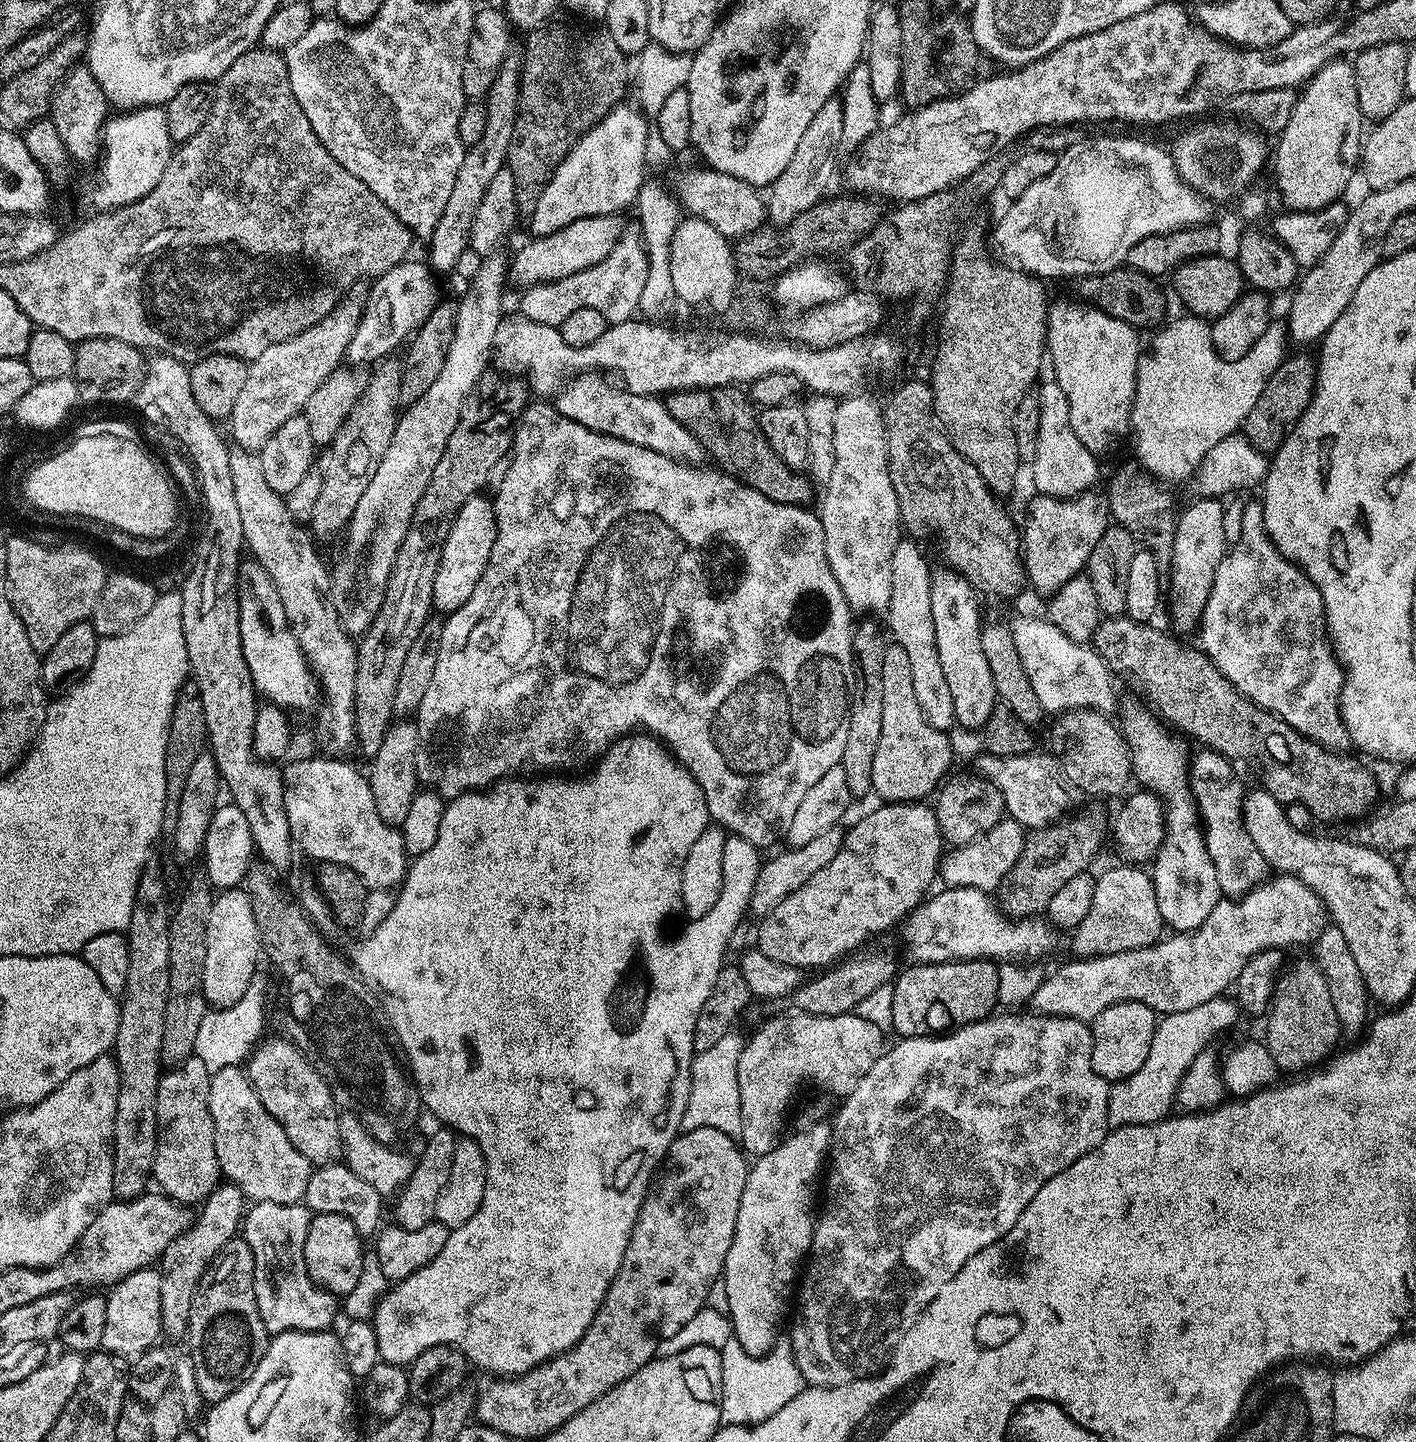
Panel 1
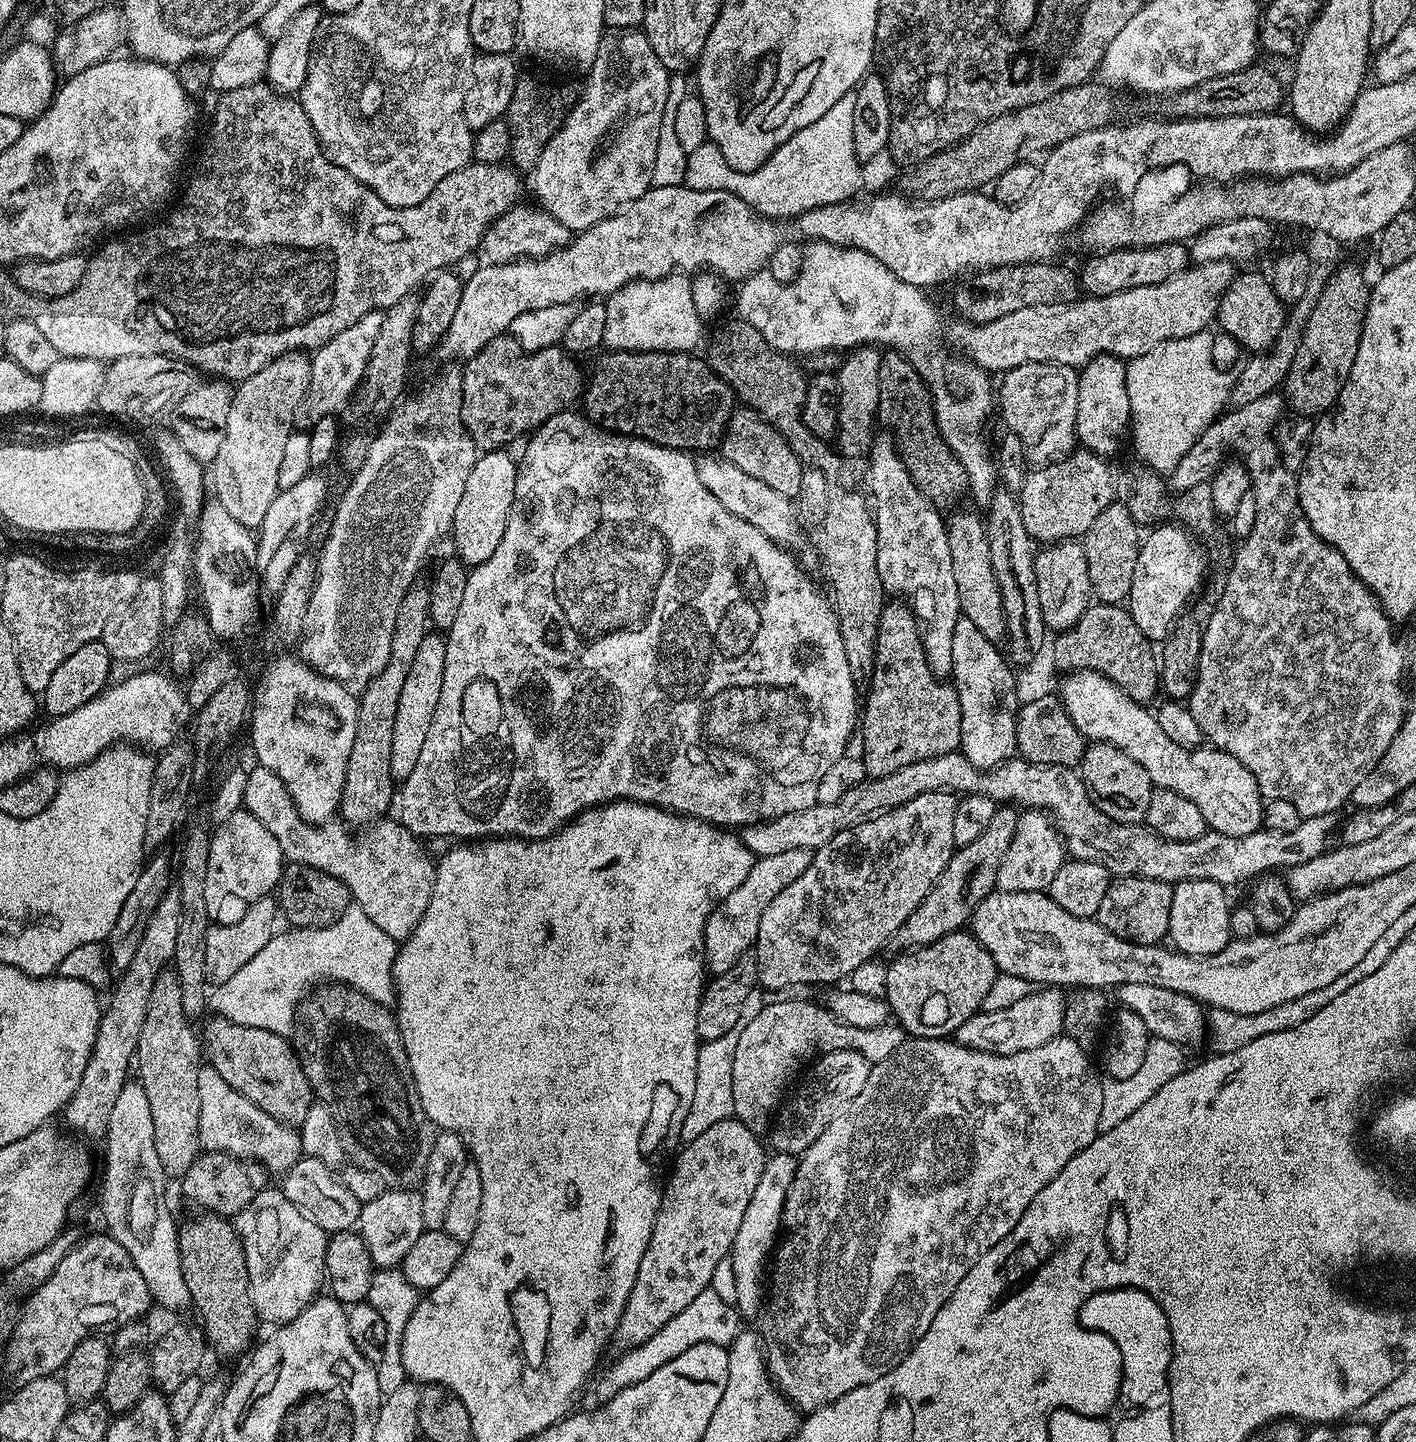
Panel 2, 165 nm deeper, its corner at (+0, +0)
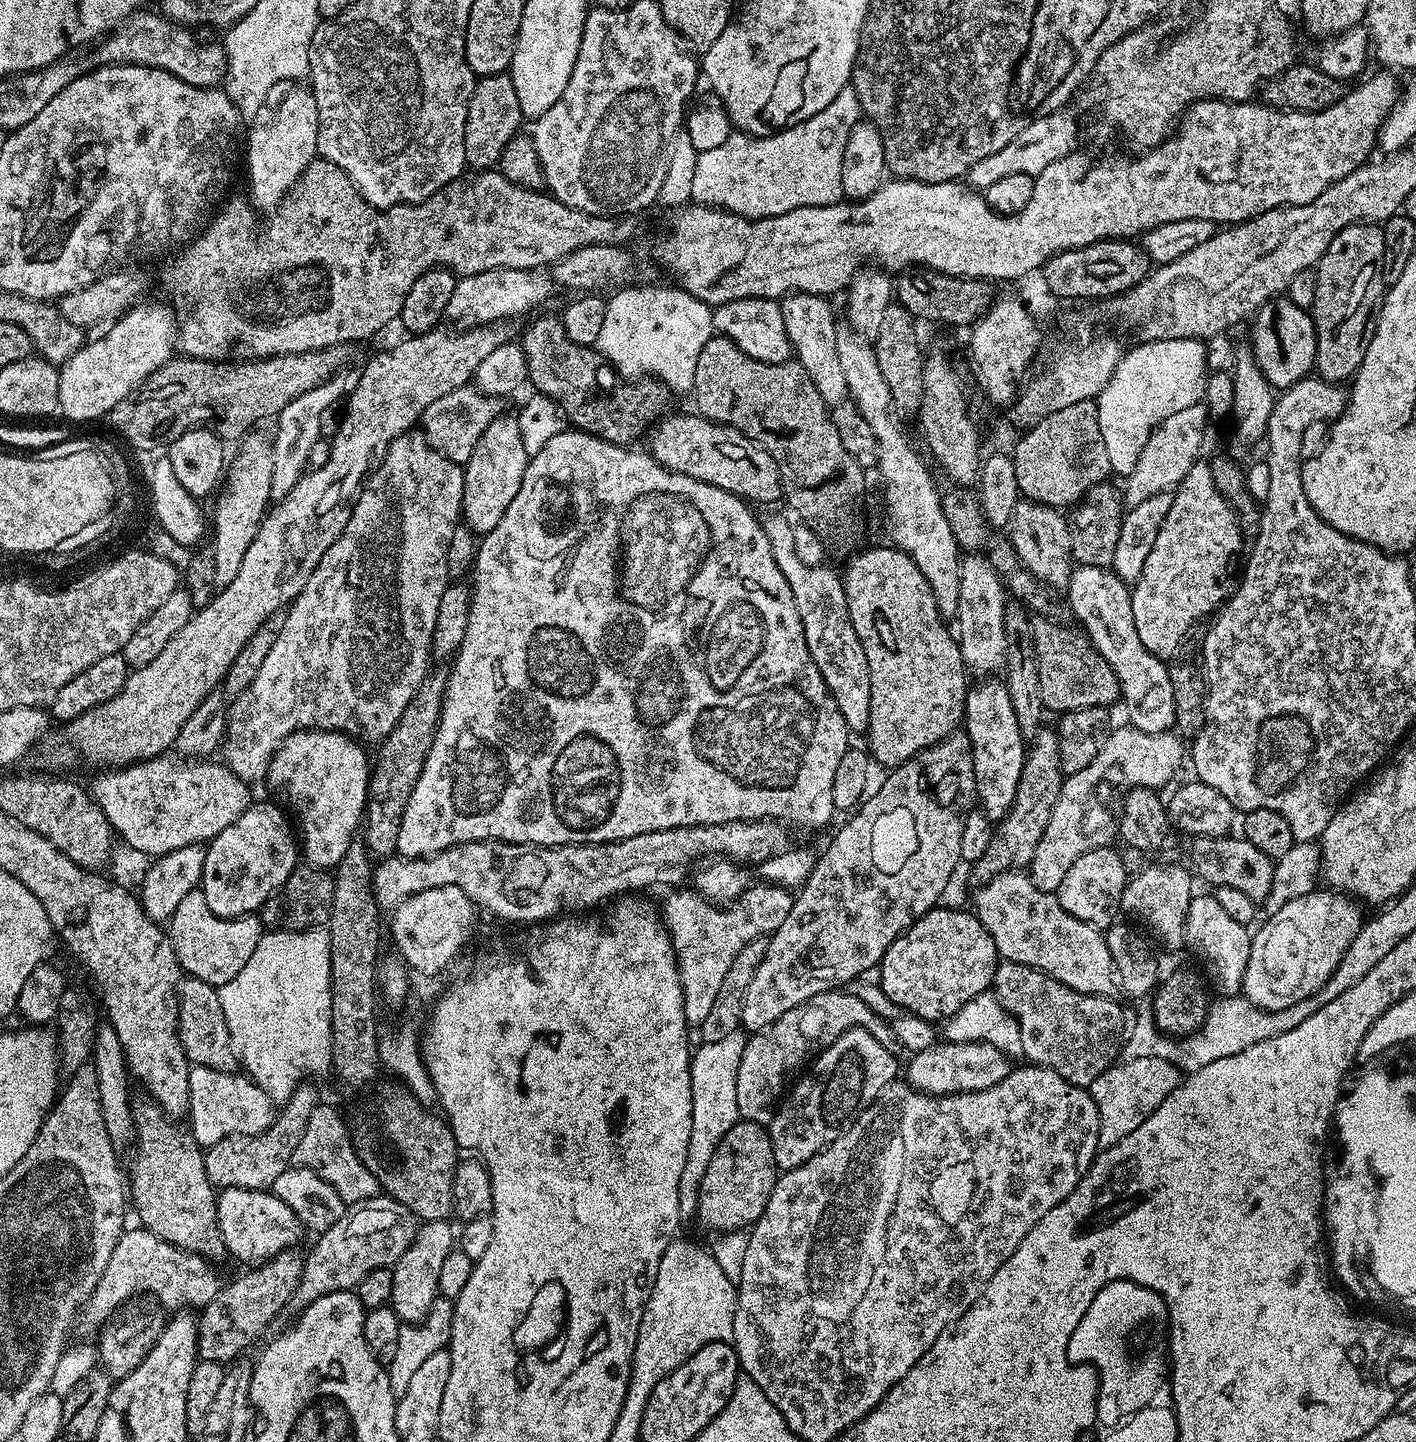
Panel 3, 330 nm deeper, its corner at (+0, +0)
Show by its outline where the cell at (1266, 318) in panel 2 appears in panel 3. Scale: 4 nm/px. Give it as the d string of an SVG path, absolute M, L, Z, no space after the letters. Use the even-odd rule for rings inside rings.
M1287 298L1267 300L1251 317L1250 351L1273 389L1283 390L1303 380L1316 367L1316 331L1311 311L1294 306Z

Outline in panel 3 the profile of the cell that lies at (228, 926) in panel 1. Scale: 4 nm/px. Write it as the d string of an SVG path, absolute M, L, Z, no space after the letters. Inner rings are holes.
M193 894L178 902L178 910L174 910L171 920L167 921L167 931L172 937L174 954L178 958L181 969L188 976L198 978L207 984L213 984L218 990L246 962L250 962L250 954L258 950L258 942L266 931L260 922L259 915L215 916L206 906L206 898L202 894Z

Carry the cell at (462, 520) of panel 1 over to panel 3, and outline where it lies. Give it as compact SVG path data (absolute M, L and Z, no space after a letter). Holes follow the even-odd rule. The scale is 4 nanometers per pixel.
M496 416L494 422L486 426L482 438L478 438L474 454L470 454L470 458L463 465L462 520L471 532L483 534L494 530L494 526L502 522L502 514L506 514L510 502L514 502L514 494L518 494L522 486L529 459L526 446L522 446L522 430L516 416Z

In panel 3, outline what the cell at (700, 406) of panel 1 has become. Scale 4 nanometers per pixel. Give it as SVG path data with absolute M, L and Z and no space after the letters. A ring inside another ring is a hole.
M555 315L538 317L525 330L522 347L528 366L528 384L531 387L536 387L533 389L539 395L554 401L557 408L560 409L563 419L573 429L588 432L591 436L601 436L603 440L608 440L612 444L632 446L635 445L634 442L640 435L643 437L656 421L665 415L664 407L668 404L668 396L670 397L669 389L655 378L640 378L629 383L632 385L624 387L625 381L621 379L616 369L605 360L604 356L596 351L595 347L578 346L574 342L570 342L570 338L566 338L562 322Z

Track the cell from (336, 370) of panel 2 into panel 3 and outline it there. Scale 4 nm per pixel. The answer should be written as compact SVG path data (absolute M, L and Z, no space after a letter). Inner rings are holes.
M337 374L331 380L314 386L314 390L306 390L304 394L298 394L298 398L294 398L294 402L287 404L279 416L275 417L276 436L271 437L274 474L270 478L273 501L285 500L290 494L290 490L294 490L294 486L304 476L308 468L310 450L314 450L314 442L322 439L319 432L321 415L327 411L333 411L337 407L335 404L338 403L337 405L339 405L345 395L346 387L344 388L342 377L343 375Z

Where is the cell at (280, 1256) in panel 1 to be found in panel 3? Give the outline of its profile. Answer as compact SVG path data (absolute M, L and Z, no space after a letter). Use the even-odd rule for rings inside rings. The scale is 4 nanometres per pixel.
M226 1188L216 1198L216 1221L220 1227L220 1233L224 1239L224 1246L229 1257L241 1260L244 1266L259 1266L266 1260L275 1260L277 1254L285 1252L288 1248L296 1248L299 1245L302 1225L300 1220L277 1196L271 1191L258 1188Z

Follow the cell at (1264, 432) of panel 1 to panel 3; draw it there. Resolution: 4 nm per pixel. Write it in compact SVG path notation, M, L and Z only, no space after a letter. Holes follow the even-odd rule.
M1380 224L1346 226L1326 246L1316 264L1318 291L1310 309L1316 331L1315 375L1331 382L1348 382L1356 375L1370 346L1376 319L1384 305L1383 230Z

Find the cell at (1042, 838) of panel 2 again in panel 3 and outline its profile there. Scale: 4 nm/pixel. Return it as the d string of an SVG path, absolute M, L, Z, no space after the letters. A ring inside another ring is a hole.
M1138 726L1131 727L1113 727L1094 760L1078 773L1065 775L1064 787L1058 794L1058 802L1054 802L1054 810L1050 810L1050 822L1046 822L1042 842L1038 842L1038 850L1034 850L1030 865L1030 875L1038 890L1056 893L1058 886L1062 886L1062 878L1066 878L1070 866L1074 866L1082 854L1095 848L1107 848L1113 843L1112 839L1117 839L1117 817L1096 797L1100 784L1160 790L1163 784L1175 778L1180 763L1183 760L1185 763L1186 744L1175 731L1152 734L1143 732Z

